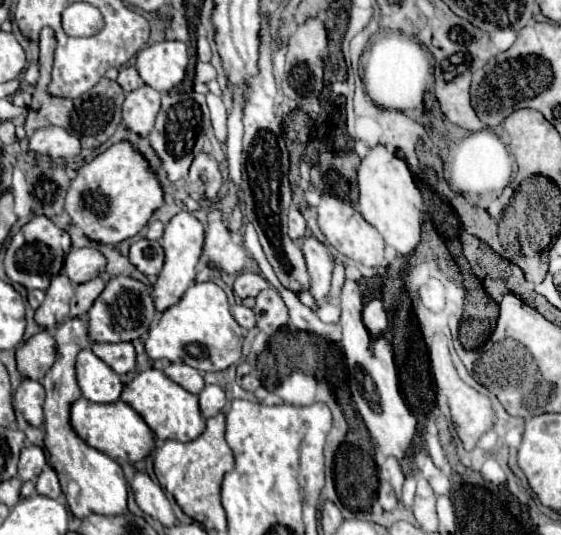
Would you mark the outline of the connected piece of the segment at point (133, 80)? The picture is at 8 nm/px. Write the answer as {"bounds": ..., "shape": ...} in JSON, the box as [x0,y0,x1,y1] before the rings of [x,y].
{"bounds":[117,66,143,92],"shape":[[[125,66],[119,70],[119,78],[117,78],[119,86],[123,88],[123,92],[133,92],[135,88],[139,88],[143,82],[141,82],[141,76],[139,72],[135,70],[135,66]]]}

